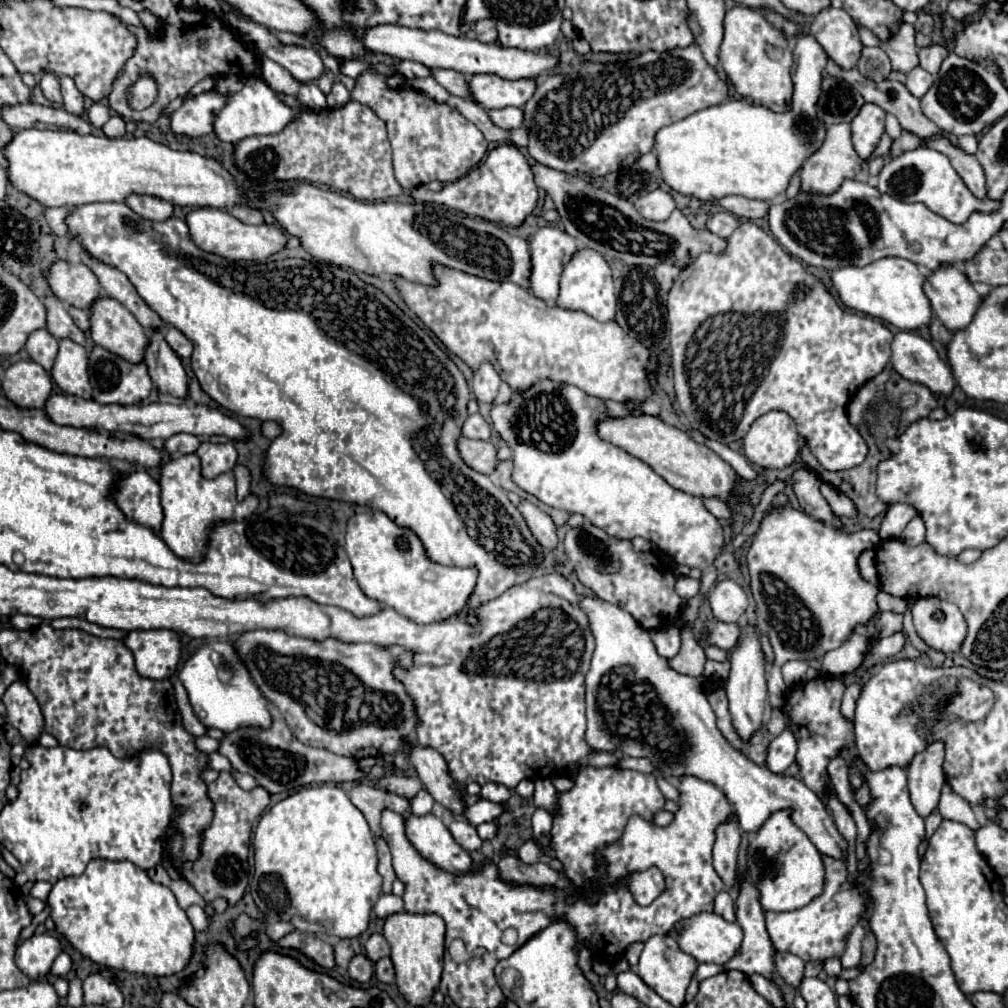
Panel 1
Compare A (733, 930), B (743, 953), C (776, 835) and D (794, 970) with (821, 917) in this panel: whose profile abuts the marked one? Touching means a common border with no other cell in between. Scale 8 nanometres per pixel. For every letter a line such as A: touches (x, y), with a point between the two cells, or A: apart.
A: apart
B: touches (768, 932)
C: touches (812, 898)
D: touches (792, 953)

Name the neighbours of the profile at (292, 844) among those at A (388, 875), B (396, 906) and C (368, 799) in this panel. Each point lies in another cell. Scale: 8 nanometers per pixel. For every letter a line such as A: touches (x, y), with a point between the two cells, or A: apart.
A: touches (377, 865)
B: touches (374, 904)
C: touches (361, 812)

